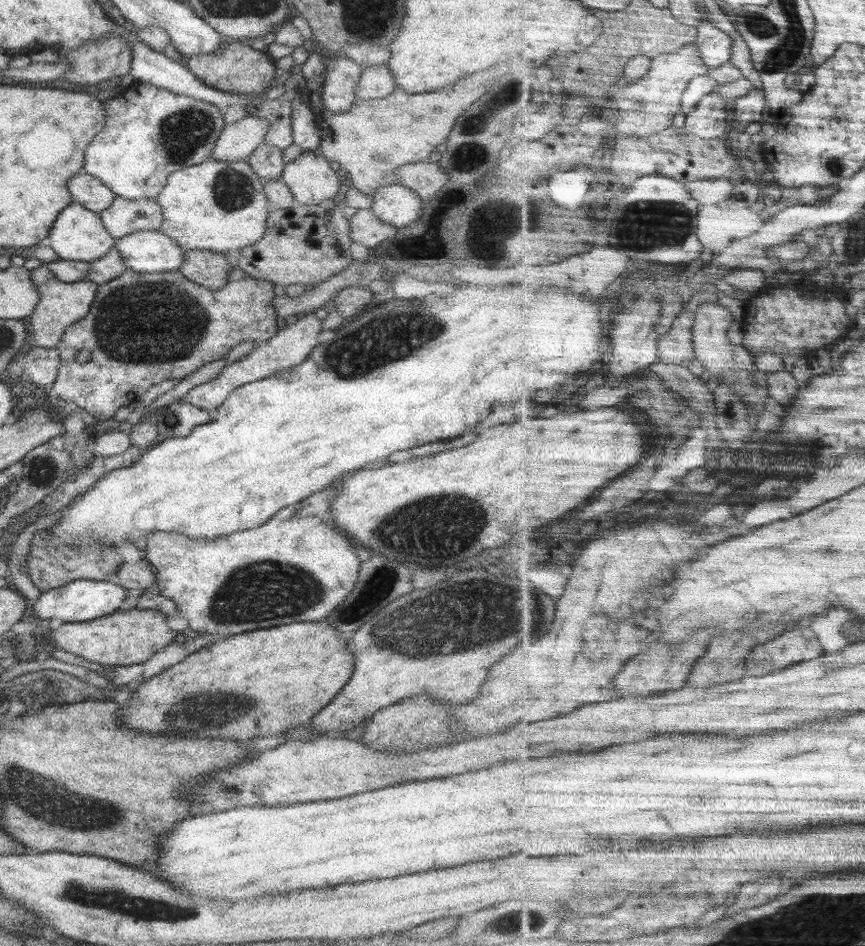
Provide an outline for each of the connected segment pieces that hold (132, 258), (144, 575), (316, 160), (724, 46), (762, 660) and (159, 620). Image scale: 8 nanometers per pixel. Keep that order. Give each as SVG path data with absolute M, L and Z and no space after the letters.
M136 231L115 240L113 248L118 250L125 268L137 274L179 271L184 260L184 250L180 249L174 240L163 236L159 231Z
M143 558L134 564L124 562L116 570L116 574L107 576L106 580L138 593L155 588L157 576L148 560Z
M320 149L304 152L294 161L285 163L281 178L301 206L326 204L335 199L340 188L338 175Z
M704 20L692 43L700 50L704 62L710 69L718 68L732 58L732 38L728 32L717 28L710 20Z
M810 628L788 630L788 634L783 634L770 644L752 652L748 660L749 675L767 676L766 672L784 670L796 663L814 660L827 653L816 631Z
M123 609L114 611L112 614L101 616L97 619L82 622L63 623L59 628L49 629L45 638L56 643L58 649L76 654L90 662L97 662L105 666L130 666L132 664L143 664L152 658L155 652L160 652L176 640L178 632L170 629L166 624L167 619L162 612L156 610Z

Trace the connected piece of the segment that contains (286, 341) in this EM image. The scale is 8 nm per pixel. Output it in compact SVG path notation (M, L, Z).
M314 313L299 315L298 321L294 324L287 324L283 328L278 328L275 336L268 341L258 344L255 350L252 350L248 356L236 362L230 362L224 365L220 374L216 378L194 386L184 397L185 402L190 402L192 406L198 406L209 412L217 409L235 388L274 376L278 371L290 369L301 362L304 362L313 352L313 349L320 344L318 333L322 330L320 318L316 318Z

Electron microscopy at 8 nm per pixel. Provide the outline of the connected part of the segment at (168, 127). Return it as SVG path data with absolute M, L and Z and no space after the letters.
M132 82L112 100L103 102L106 110L106 126L98 132L86 148L86 173L98 178L115 196L125 200L155 199L167 183L167 176L188 166L204 162L214 143L222 134L225 122L222 112L202 100L190 98L153 84Z

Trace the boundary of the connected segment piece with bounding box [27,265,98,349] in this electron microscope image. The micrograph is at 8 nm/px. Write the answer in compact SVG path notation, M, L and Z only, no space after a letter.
M43 265L29 271L29 278L38 292L38 303L34 311L27 318L28 332L33 334L30 344L46 349L57 349L64 331L68 325L82 319L88 314L92 301L96 297L98 286L94 282L78 281L62 283L54 274L51 274Z

